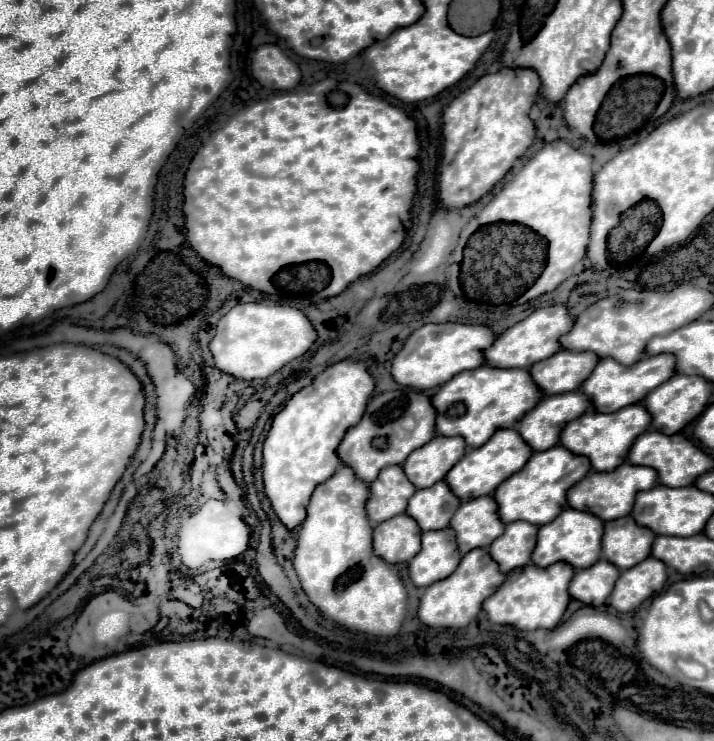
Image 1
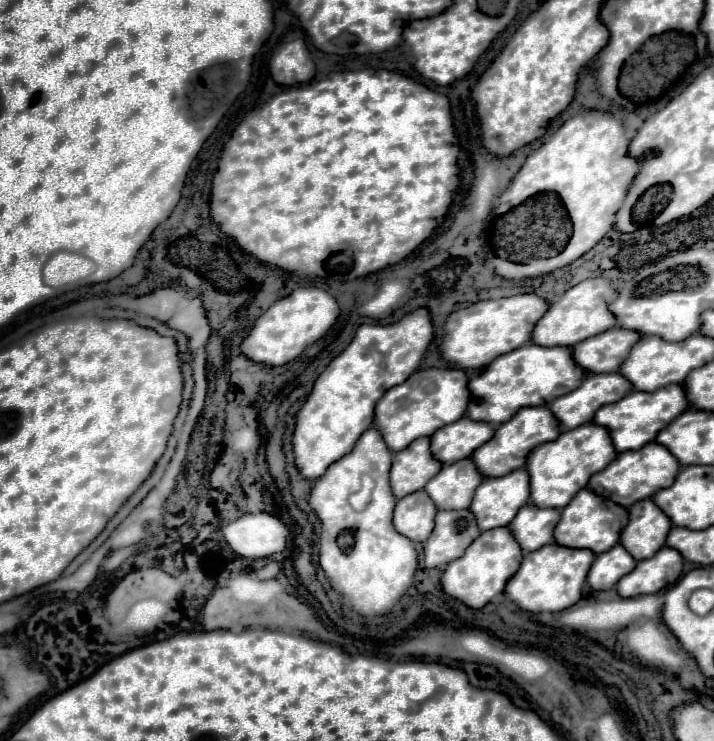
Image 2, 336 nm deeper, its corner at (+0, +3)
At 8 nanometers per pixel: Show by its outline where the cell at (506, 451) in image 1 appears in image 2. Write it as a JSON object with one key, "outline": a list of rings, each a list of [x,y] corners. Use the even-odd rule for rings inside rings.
{"outline":[[[546,405],[544,407],[524,407],[508,423],[498,425],[494,437],[472,453],[472,461],[476,463],[482,477],[508,475],[508,471],[516,471],[524,467],[528,453],[536,445],[554,441],[558,435],[560,435],[560,429],[556,427],[556,419],[552,419],[552,413],[548,411]]]}

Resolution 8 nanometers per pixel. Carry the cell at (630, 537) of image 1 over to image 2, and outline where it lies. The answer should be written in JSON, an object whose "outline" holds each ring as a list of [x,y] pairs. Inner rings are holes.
{"outline":[[[642,499],[630,507],[630,519],[620,533],[620,543],[636,561],[648,559],[664,547],[670,527],[670,519],[654,505],[654,501]]]}

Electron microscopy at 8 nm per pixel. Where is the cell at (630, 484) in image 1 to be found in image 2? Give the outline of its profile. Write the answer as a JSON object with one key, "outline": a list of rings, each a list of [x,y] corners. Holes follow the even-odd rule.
{"outline":[[[648,443],[638,451],[624,451],[620,453],[608,467],[604,467],[602,471],[594,473],[588,489],[604,499],[614,501],[616,505],[622,507],[630,507],[632,503],[640,501],[640,499],[648,499],[650,495],[654,495],[658,489],[670,487],[674,483],[674,477],[678,473],[680,465],[676,461],[676,457],[658,443]]]}

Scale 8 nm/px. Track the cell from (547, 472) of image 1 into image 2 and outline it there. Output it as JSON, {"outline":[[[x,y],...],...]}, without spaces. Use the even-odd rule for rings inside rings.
{"outline":[[[594,423],[564,431],[558,439],[538,445],[530,451],[526,461],[526,471],[530,475],[530,503],[534,507],[566,507],[570,499],[588,485],[588,479],[596,471],[602,471],[614,457],[616,451],[612,451],[608,431],[604,431],[604,427],[596,427]]]}

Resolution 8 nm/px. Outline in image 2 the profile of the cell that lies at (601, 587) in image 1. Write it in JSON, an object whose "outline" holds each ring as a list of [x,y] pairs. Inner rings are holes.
{"outline":[[[616,545],[610,551],[596,555],[586,581],[592,589],[612,589],[620,577],[634,569],[634,565],[636,561],[632,555],[622,545]]]}

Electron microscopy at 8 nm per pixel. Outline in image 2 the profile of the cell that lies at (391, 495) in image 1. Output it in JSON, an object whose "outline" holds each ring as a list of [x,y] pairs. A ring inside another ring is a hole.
{"outline":[[[416,439],[404,451],[398,451],[392,459],[390,487],[396,499],[420,491],[438,471],[438,463],[430,453],[430,439]]]}

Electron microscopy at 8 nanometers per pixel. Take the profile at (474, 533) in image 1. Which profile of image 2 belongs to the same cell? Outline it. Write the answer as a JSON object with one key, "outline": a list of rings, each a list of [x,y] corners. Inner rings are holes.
{"outline":[[[516,469],[504,477],[484,479],[474,493],[470,511],[476,515],[480,531],[488,531],[506,527],[528,499],[528,473],[524,469]]]}

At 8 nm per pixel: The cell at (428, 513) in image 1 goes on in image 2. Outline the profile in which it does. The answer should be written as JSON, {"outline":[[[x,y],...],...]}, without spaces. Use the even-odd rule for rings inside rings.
{"outline":[[[462,459],[452,465],[444,465],[436,477],[428,481],[424,491],[438,509],[468,509],[476,487],[482,483],[472,459]]]}

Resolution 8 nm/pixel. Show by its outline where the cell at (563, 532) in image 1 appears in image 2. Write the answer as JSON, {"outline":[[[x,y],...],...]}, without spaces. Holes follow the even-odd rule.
{"outline":[[[582,489],[570,503],[568,507],[562,509],[560,513],[560,523],[556,525],[554,531],[554,541],[562,547],[572,547],[572,549],[590,549],[592,553],[604,553],[608,547],[614,547],[620,539],[620,531],[628,523],[628,511],[610,499],[600,499],[594,495],[590,489]]]}

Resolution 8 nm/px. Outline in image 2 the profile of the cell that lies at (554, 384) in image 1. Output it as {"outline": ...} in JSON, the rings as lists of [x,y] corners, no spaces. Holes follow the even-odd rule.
{"outline":[[[608,329],[574,345],[572,357],[586,373],[614,373],[638,339],[636,331]]]}

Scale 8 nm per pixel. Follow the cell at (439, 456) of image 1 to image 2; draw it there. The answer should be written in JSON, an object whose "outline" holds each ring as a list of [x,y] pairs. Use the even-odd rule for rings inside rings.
{"outline":[[[462,417],[430,437],[430,451],[440,463],[456,463],[468,459],[480,445],[492,439],[494,427],[490,423],[472,421]]]}

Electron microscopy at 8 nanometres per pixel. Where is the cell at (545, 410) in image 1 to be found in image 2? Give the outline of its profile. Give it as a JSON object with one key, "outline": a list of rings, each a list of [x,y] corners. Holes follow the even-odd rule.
{"outline":[[[618,373],[586,375],[578,389],[554,399],[548,407],[562,431],[576,429],[592,421],[592,415],[608,403],[620,401],[632,391],[632,385]]]}

